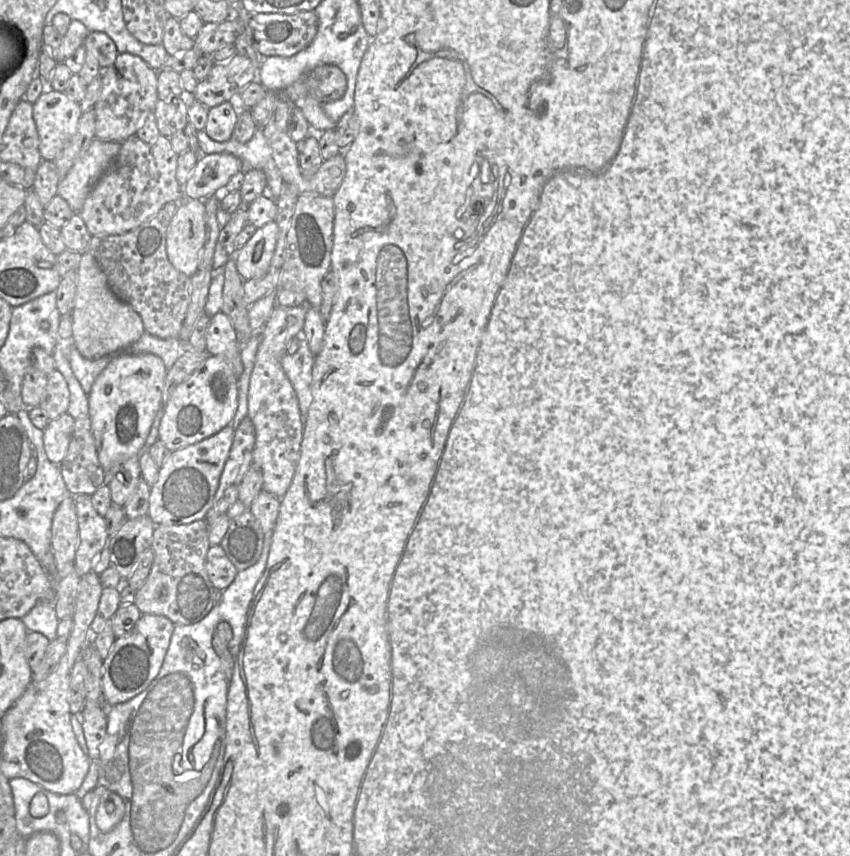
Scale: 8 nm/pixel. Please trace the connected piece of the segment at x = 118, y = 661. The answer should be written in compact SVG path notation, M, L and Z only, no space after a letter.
M142 614L129 635L115 640L103 661L102 688L107 706L126 702L148 687L162 667L174 628L165 616Z

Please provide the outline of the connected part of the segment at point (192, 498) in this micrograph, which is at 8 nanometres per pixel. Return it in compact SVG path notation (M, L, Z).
M228 424L206 439L171 452L159 467L157 481L151 487L147 515L156 526L189 524L206 517L213 505L235 431L235 428Z

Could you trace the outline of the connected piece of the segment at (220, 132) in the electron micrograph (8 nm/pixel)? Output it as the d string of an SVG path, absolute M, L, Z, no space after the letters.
M223 102L208 109L208 118L204 131L218 142L225 142L232 136L242 106Z

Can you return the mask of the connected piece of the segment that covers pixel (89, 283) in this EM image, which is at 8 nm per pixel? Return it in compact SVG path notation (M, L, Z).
M89 250L82 253L76 275L76 296L71 312L72 339L83 357L97 359L118 354L118 350L125 349L145 332L140 315L112 292L104 272Z

